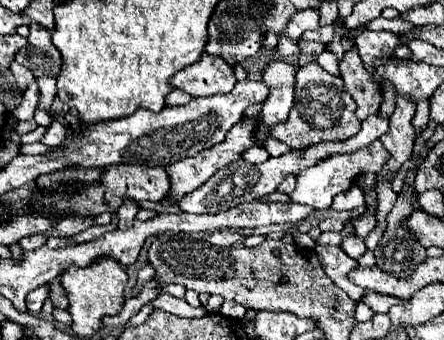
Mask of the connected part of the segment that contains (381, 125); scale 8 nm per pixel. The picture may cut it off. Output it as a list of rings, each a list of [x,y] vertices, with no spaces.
[[[378,113],[370,115],[366,121],[362,121],[362,129],[358,135],[346,139],[346,141],[338,141],[338,143],[316,143],[310,145],[306,151],[292,151],[288,155],[282,157],[270,157],[268,161],[260,163],[260,165],[252,165],[244,159],[232,161],[230,165],[218,169],[202,187],[198,187],[196,191],[188,193],[186,197],[180,199],[178,207],[184,213],[220,213],[220,211],[228,211],[240,203],[248,203],[248,201],[256,201],[260,197],[266,197],[270,193],[274,193],[278,189],[278,185],[284,181],[286,175],[290,173],[300,173],[306,167],[316,165],[320,159],[332,155],[332,153],[348,153],[348,151],[356,151],[360,147],[370,145],[372,141],[380,139],[384,133],[388,131],[388,119],[382,119]]]

